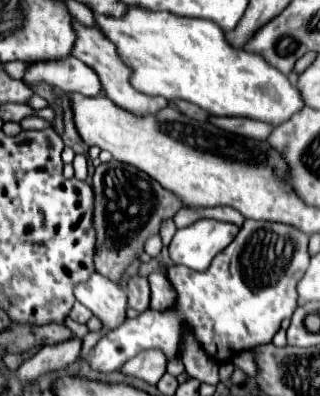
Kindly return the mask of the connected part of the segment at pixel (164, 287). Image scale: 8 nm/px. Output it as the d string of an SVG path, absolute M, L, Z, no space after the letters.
M152 273L148 277L150 281L150 289L152 289L152 303L150 307L152 309L158 309L158 311L164 311L164 309L170 309L170 305L176 303L176 291L174 287L168 283L166 275L162 273Z

